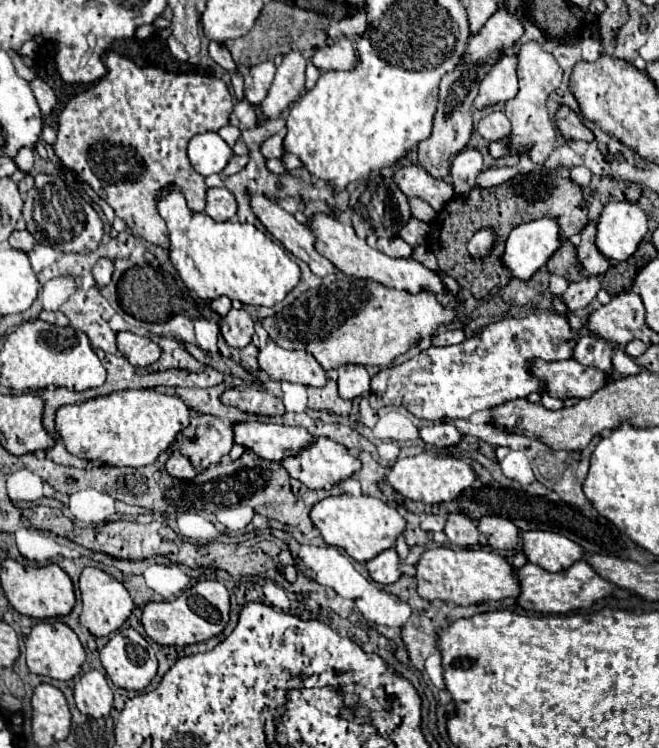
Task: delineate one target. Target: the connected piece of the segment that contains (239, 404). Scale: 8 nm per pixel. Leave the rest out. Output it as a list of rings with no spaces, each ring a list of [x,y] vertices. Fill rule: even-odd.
[[[234,387],[228,389],[226,393],[222,393],[222,403],[224,405],[232,405],[244,413],[252,413],[252,415],[268,415],[268,417],[276,417],[276,415],[284,415],[284,405],[282,401],[268,393],[268,391],[260,391],[260,389],[248,389],[248,387]]]

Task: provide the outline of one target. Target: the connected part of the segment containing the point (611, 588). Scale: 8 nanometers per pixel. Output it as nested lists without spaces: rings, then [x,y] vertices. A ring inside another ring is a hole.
[[[576,561],[570,569],[550,573],[542,569],[540,565],[526,563],[522,569],[516,571],[520,579],[520,597],[516,599],[522,609],[536,611],[536,613],[568,613],[568,611],[580,611],[592,607],[596,601],[608,597],[610,593],[616,591],[616,585],[602,579],[588,561]]]

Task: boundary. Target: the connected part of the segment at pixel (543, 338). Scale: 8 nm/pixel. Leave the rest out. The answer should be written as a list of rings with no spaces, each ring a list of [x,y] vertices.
[[[538,313],[528,315],[524,319],[516,317],[504,317],[496,323],[488,323],[482,329],[478,329],[472,337],[462,341],[460,345],[450,347],[428,347],[418,357],[412,357],[410,361],[382,369],[372,377],[372,389],[370,389],[370,405],[380,409],[384,405],[402,405],[418,419],[426,421],[440,421],[440,419],[468,419],[474,411],[480,409],[492,409],[506,401],[528,397],[534,391],[542,391],[544,381],[536,379],[530,371],[530,363],[534,359],[544,361],[560,361],[570,359],[576,347],[576,337],[568,325],[568,319],[558,313]]]

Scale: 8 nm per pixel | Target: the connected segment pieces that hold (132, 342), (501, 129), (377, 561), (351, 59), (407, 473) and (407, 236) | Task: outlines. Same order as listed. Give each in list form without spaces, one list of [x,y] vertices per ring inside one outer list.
[[[124,331],[124,333],[118,333],[116,339],[118,339],[118,349],[134,367],[152,365],[162,355],[162,349],[154,341],[150,341],[148,337]]]
[[[490,111],[486,113],[480,121],[478,121],[478,133],[486,139],[486,141],[494,141],[494,139],[502,139],[504,135],[510,133],[510,121],[502,111]]]
[[[386,549],[380,555],[376,555],[372,561],[366,563],[366,569],[370,573],[370,577],[380,583],[380,585],[388,585],[388,583],[396,583],[400,579],[400,571],[398,571],[398,553],[396,549]]]
[[[342,37],[332,45],[316,49],[316,53],[312,57],[312,63],[320,71],[350,71],[356,65],[352,41]]]
[[[426,453],[414,455],[414,457],[404,457],[394,463],[390,469],[386,481],[404,497],[422,501],[422,503],[444,503],[452,501],[462,495],[468,487],[472,487],[478,481],[478,475],[472,465],[468,465],[462,459],[456,457],[432,457]]]
[[[410,219],[400,231],[398,231],[398,235],[406,241],[406,243],[410,243],[412,247],[416,247],[416,245],[422,245],[422,243],[426,243],[426,235],[428,235],[428,225],[424,223],[424,221],[418,221],[418,219]]]

